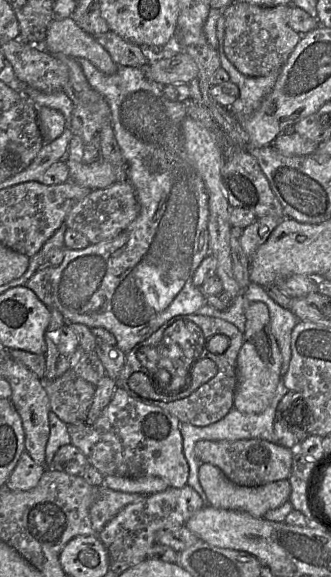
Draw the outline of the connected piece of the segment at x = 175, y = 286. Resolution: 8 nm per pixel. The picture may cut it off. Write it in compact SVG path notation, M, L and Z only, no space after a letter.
M75 58L79 63L90 87L99 93L108 103L115 140L128 164L128 179L135 190L139 203L137 218L116 237L98 244L90 244L81 250L64 248L66 227L61 226L50 237L41 249L44 256L51 249L63 249L64 258L58 266L42 266L24 285L31 289L49 308L57 309L67 324L80 323L89 328L102 327L112 333L116 346L130 352L138 343L153 335L163 324L180 315L206 315L220 318L233 324L242 334L245 330L244 299L248 302L264 303L269 312L270 329L273 333L282 356L279 382L269 406L259 414L245 414L233 408L224 418L208 426L197 427L189 423L181 423L184 454L189 465L187 485L196 490L203 498L204 494L198 479L198 469L203 462L195 456L195 444L200 440L237 441L243 439L263 439L277 444L274 434L274 422L277 418L277 407L281 399L289 392L284 378L291 360L291 333L300 322L299 318L288 309L279 306L268 295L265 288L254 283L241 291L229 308L218 310L206 303L206 298L193 282L194 274L203 259L209 254L208 233L208 193L198 173L185 157L182 147L182 122L187 116L187 102L171 101L163 93L164 86L149 79L145 71L133 66L119 66L117 73L107 75L85 58Z

